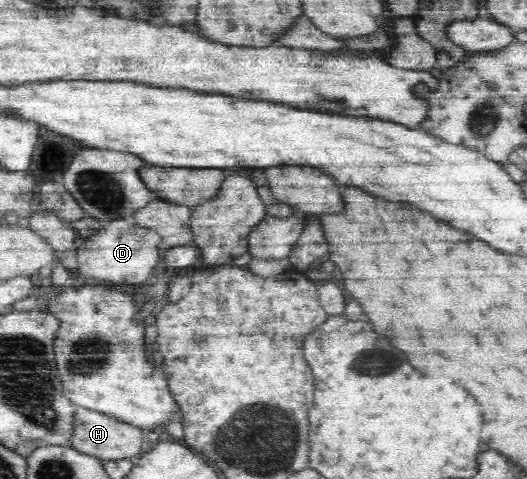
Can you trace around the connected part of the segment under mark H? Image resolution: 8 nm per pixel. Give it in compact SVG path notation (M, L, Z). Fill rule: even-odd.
M75 404L73 417L71 417L71 433L67 446L81 453L96 457L101 460L136 459L143 447L143 437L146 430L125 423L106 413L101 413L89 407Z

